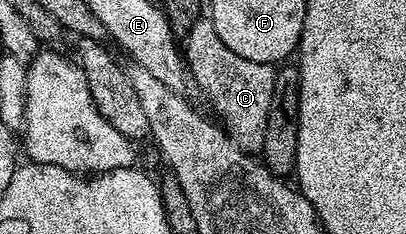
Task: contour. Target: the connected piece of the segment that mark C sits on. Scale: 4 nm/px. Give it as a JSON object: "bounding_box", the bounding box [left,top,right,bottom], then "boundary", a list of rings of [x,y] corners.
{"bounding_box":[184,17,275,153],"boundary":[[[208,17],[197,19],[184,37],[184,58],[193,82],[218,110],[217,118],[224,124],[234,144],[247,153],[261,152],[264,129],[268,129],[268,109],[272,106],[275,68],[271,64],[248,61],[232,53]]]}

